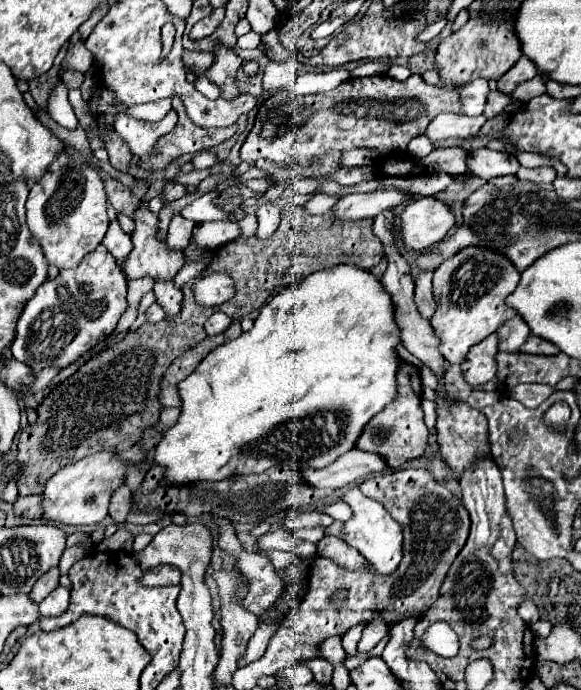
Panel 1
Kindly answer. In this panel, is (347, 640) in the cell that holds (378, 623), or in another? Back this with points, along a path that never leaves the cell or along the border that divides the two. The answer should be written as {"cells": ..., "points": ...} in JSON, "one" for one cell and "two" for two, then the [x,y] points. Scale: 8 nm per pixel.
{"cells":"two","points":[[357,651],[358,643],[362,638],[364,625]]}

